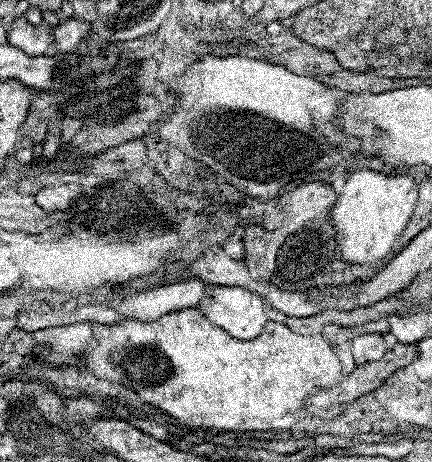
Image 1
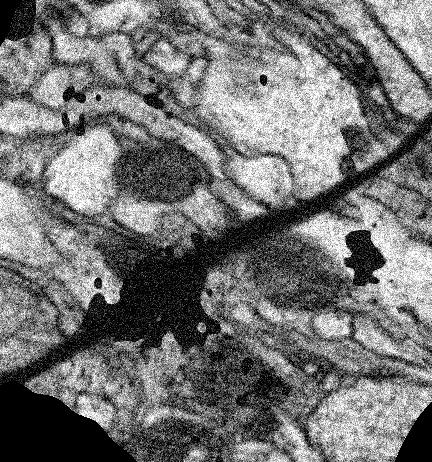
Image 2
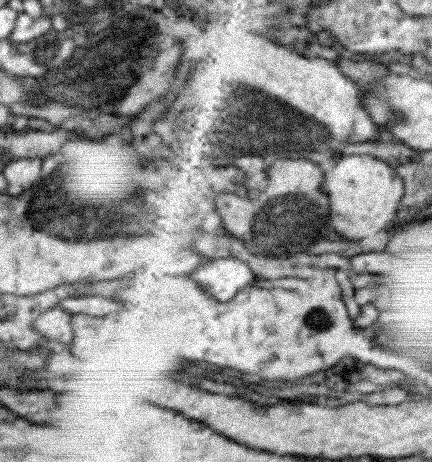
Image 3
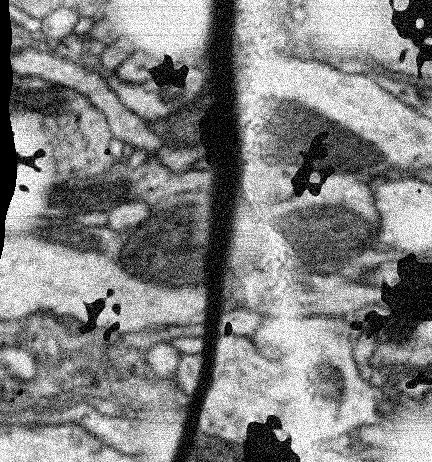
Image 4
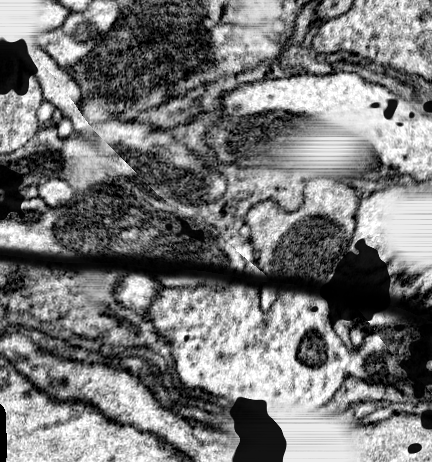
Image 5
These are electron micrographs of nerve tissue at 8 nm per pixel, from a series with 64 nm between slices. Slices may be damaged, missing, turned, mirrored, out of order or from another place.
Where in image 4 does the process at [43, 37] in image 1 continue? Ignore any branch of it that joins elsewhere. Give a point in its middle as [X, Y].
[117, 53]

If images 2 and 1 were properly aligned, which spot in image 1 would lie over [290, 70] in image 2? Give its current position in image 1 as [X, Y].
[304, 417]

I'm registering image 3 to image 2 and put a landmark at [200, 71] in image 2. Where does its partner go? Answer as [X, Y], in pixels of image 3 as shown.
[347, 305]

